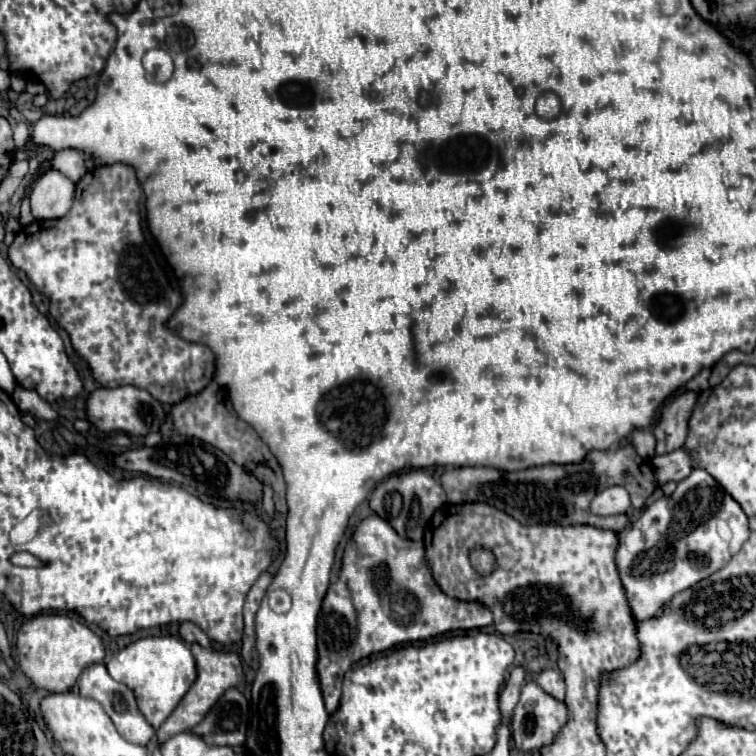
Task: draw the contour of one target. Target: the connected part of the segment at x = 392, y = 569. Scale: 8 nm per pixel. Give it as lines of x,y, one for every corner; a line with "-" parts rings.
378,515
366,517
346,543
340,579
330,585
318,615
318,675
326,711
330,715
336,713
344,675
356,661
402,643
428,641
448,631
468,631
488,625
492,625
488,607
458,601
440,591
426,565
422,541
400,537

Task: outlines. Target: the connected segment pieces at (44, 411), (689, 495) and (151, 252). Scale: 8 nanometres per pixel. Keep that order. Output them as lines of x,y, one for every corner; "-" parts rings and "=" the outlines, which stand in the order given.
16,383
12,399
20,411
28,411
28,413
32,413
40,419
46,419
46,421
56,419
56,411
34,389
24,389
22,385
=
696,469
682,479
670,497
648,505
632,527
642,531
646,547
642,553
632,555
619,541
616,563
632,615
638,621
656,617
676,593
722,569
750,535
748,517
740,505
704,469
=
124,163
100,165
76,183
76,197
72,209
60,219
32,221
16,233
8,247
10,263
24,271
36,291
50,299
50,315
72,339
74,349
88,361
94,379
102,387
136,385
152,391
154,399
164,405
176,405
182,399
200,393
216,371
216,355
210,347
188,343
168,327
168,319
182,305
184,295
178,287
178,277
158,249
150,241
140,223
140,197
142,185
134,167

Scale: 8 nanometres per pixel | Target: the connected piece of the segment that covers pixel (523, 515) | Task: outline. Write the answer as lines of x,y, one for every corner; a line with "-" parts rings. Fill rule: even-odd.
632,445
610,451
590,451
588,457
578,465
542,465
510,473
494,467
460,467
448,469
442,475
442,487
448,495
448,503
490,503
522,525
594,525
620,533
622,529
630,527
630,515
594,519
590,511
590,501
594,495
604,491
606,485
622,485
630,493
634,511
642,511
656,491
656,479
650,463
638,457

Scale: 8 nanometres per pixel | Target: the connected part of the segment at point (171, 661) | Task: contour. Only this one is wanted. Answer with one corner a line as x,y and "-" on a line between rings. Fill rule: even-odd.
144,637
122,651
114,653
114,657
106,663
106,669
112,679
128,685
136,697
138,709
146,717
146,721
158,729
166,717
174,711
178,701
186,695
190,685
196,679
196,663
186,647
186,643
178,637

